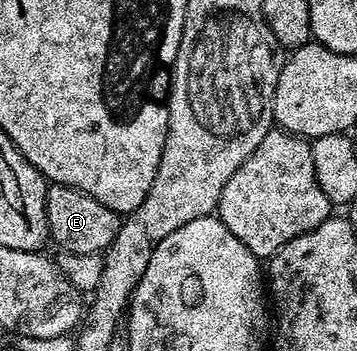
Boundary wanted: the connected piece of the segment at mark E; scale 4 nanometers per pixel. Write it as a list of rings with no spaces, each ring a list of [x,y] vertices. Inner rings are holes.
[[[55,182],[48,187],[45,194],[45,218],[47,219],[47,235],[55,240],[56,249],[73,254],[100,254],[117,238],[117,230],[121,223],[120,213],[109,210],[97,198],[85,194],[76,188],[70,188],[65,182]]]

